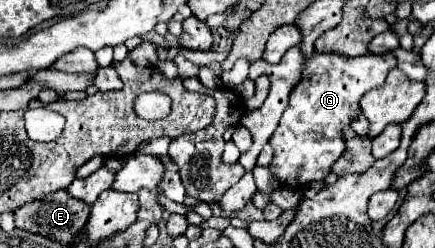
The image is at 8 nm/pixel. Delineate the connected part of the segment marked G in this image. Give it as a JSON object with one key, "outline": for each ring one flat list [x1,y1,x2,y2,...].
{"outline":[[391,51,385,55,361,57,313,53,305,61,301,81,293,87,289,105,271,137,275,153,269,169,279,179,281,187,305,189,309,183,323,181,331,173,333,163,345,151,343,127,351,125,351,121,361,113,361,95,373,87,383,85,387,73,393,67,397,67,397,59]]}

